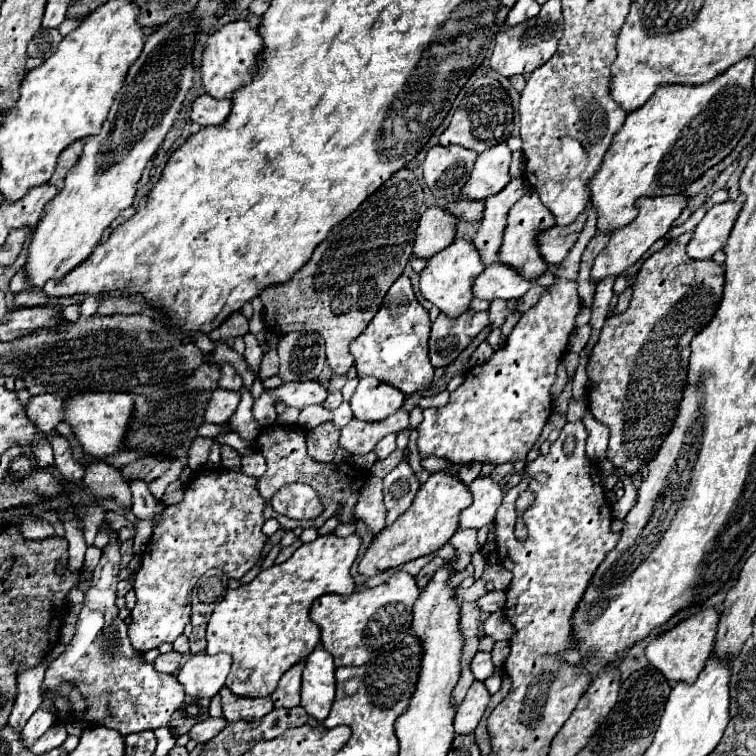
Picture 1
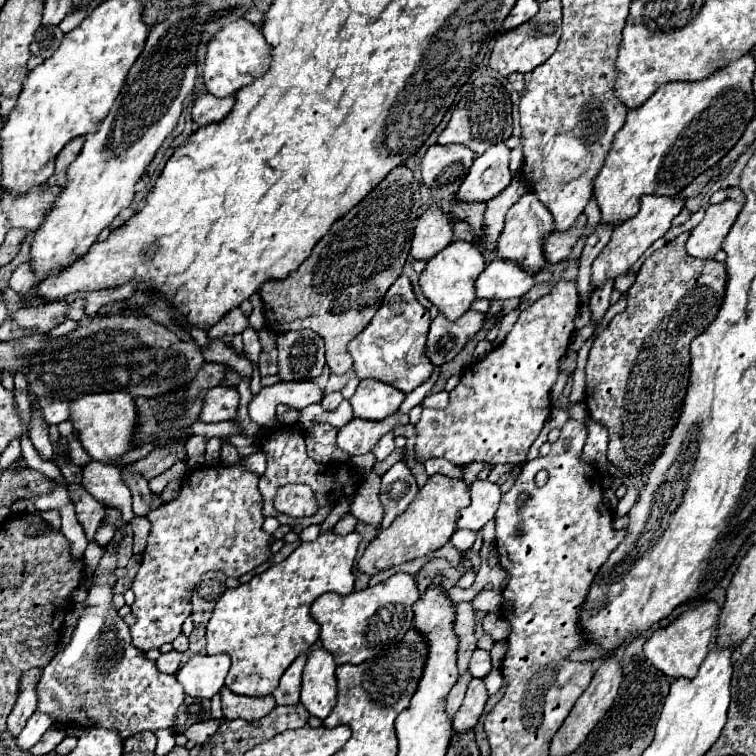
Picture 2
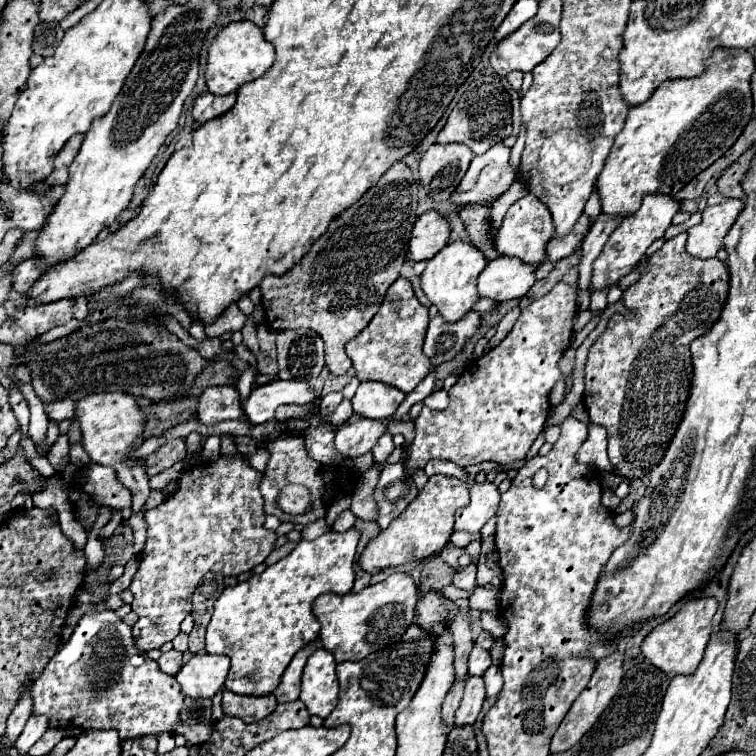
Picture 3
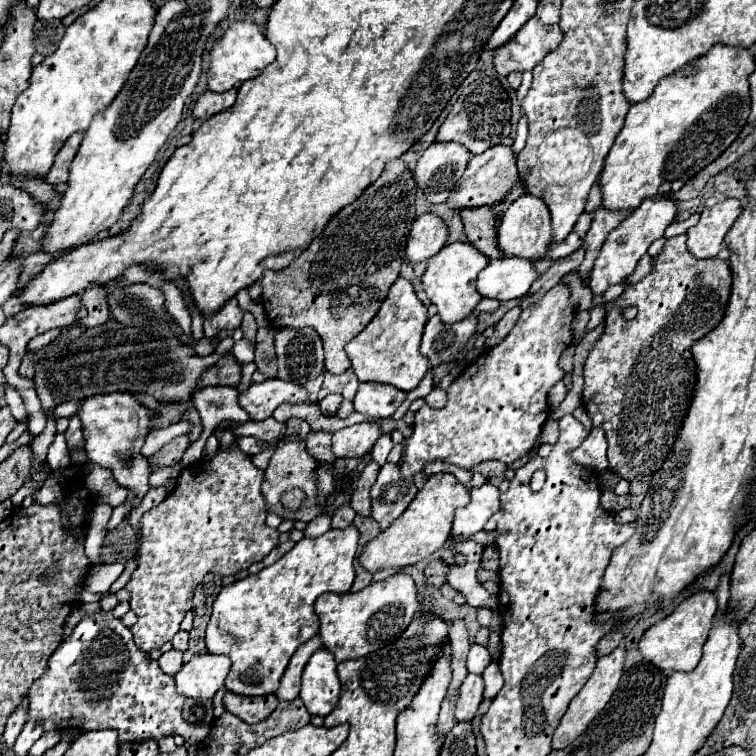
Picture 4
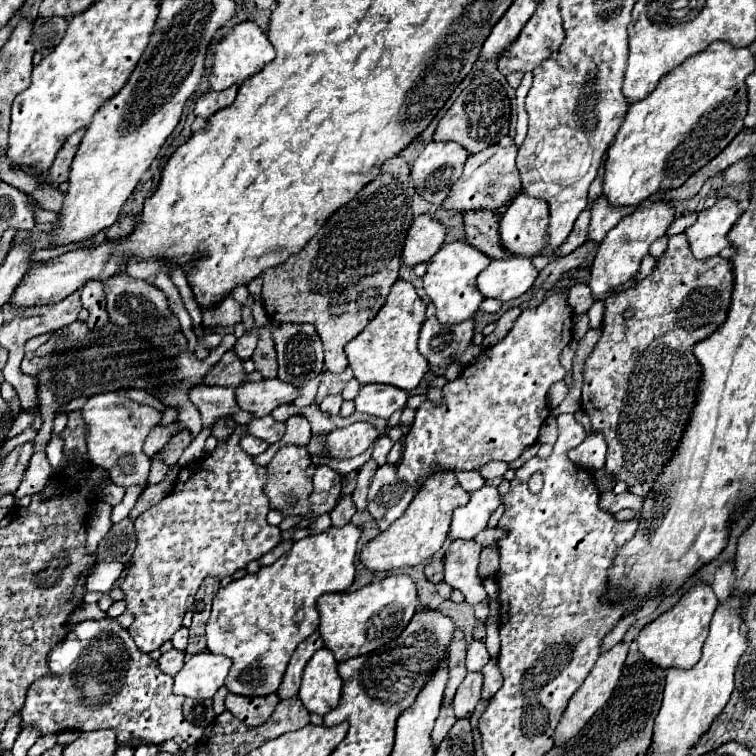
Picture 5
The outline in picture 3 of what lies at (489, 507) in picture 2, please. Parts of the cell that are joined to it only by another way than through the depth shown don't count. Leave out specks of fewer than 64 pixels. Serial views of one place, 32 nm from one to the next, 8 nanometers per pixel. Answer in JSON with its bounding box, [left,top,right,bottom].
[454,482,500,532]

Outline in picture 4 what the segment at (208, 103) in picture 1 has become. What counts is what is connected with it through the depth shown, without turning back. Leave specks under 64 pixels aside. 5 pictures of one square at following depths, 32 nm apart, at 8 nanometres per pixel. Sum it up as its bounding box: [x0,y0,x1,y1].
[192,88,236,120]

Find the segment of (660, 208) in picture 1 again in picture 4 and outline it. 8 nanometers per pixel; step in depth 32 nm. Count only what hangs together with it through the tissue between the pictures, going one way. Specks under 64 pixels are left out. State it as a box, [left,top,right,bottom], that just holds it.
[590,196,676,294]

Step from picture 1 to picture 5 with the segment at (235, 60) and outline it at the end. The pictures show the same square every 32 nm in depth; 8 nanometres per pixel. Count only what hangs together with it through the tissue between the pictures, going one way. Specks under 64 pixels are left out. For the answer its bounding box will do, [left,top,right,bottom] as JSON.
[208,20,276,92]

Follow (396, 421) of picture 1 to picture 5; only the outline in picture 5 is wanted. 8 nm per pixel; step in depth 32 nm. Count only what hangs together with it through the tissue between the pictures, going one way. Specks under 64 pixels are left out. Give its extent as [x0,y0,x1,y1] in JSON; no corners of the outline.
[326,422,378,458]

